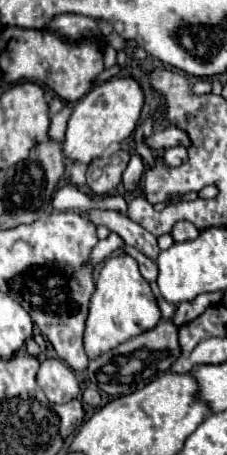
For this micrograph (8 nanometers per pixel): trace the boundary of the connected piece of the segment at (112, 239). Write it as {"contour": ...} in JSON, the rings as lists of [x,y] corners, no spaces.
{"contour":[[[111,232],[105,240],[99,240],[99,244],[93,248],[93,252],[91,252],[91,262],[93,262],[93,264],[103,262],[107,256],[111,256],[122,244],[123,240],[117,234]]]}

